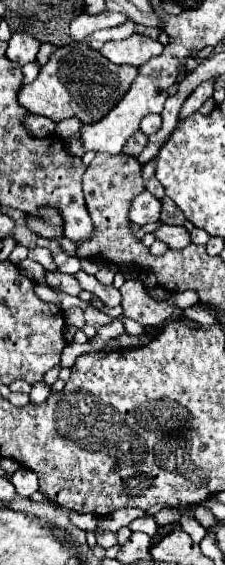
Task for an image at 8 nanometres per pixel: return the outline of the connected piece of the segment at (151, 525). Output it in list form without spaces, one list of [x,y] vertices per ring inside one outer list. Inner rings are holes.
[[[146,515],[145,517],[141,517],[132,521],[128,527],[132,532],[140,531],[148,534],[153,537],[158,530],[158,525],[153,516]]]

